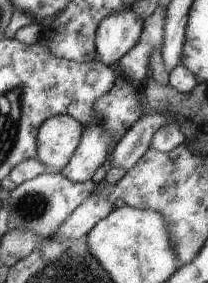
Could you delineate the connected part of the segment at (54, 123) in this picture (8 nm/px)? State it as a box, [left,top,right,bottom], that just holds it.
[36,115,84,170]

